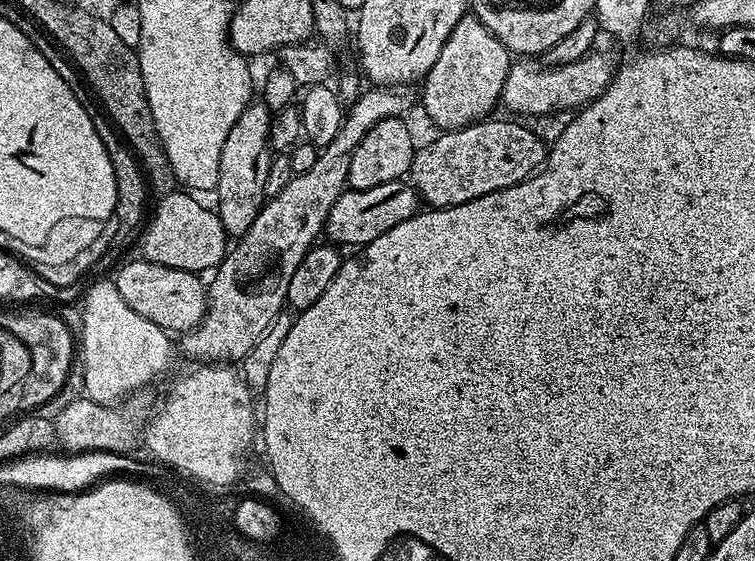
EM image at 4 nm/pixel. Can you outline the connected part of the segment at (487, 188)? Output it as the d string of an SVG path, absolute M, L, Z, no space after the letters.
M485 118L475 124L468 124L464 128L441 131L436 134L440 136L434 137L429 144L424 144L421 148L419 145L413 151L410 183L429 209L458 206L462 202L482 198L482 194L494 194L494 190L506 190L518 182L527 180L545 163L546 144L543 144L526 125L519 124L524 122L516 118L496 119Z

